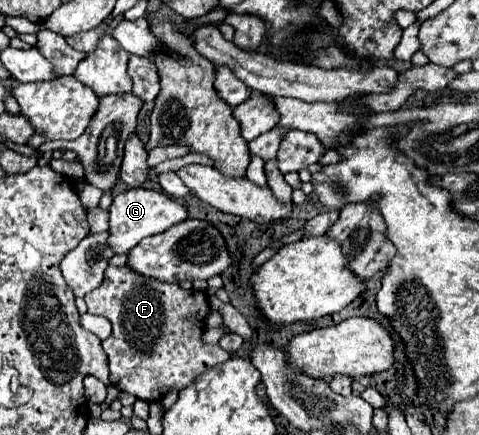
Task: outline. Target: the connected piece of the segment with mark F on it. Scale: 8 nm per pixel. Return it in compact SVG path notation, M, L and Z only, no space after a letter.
M110 266L106 270L102 286L98 286L94 292L84 296L84 302L90 314L106 316L112 322L112 336L102 342L102 348L110 360L112 386L140 400L154 402L154 400L160 400L172 388L182 390L192 380L196 380L202 372L230 358L230 354L222 350L218 344L208 344L202 340L202 334L206 328L204 322L210 312L206 292L200 292L194 288L184 290L178 284L166 284L160 280L148 280L148 276L136 276L136 272L132 272L128 266L120 266L120 268Z

